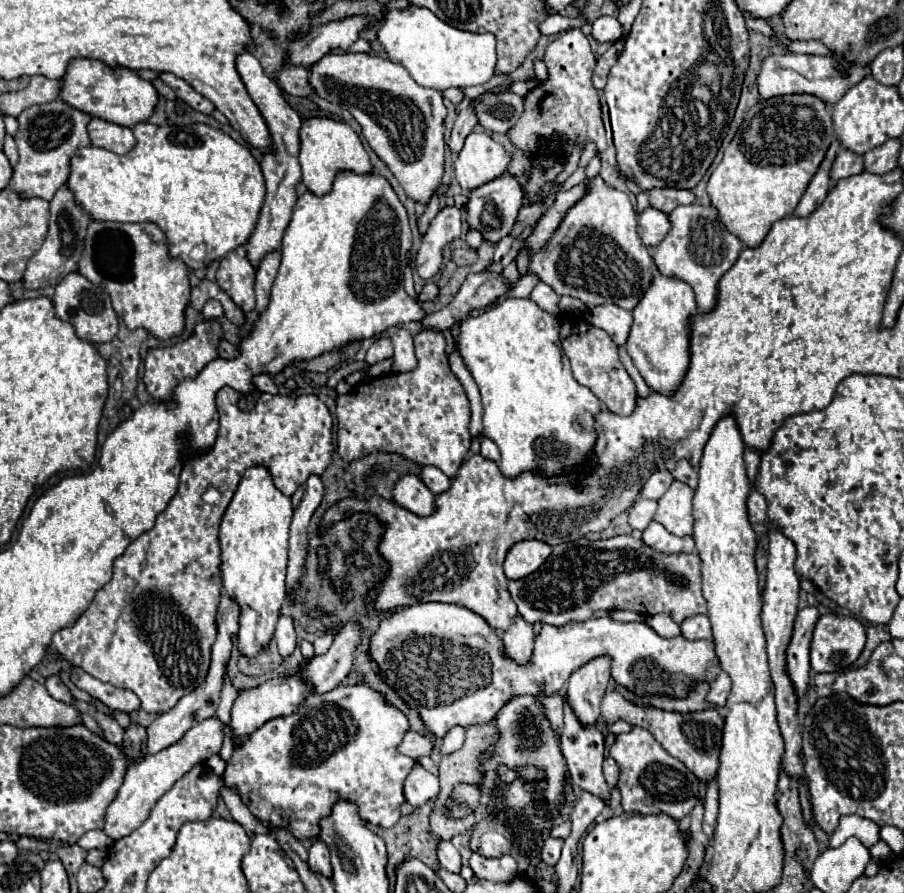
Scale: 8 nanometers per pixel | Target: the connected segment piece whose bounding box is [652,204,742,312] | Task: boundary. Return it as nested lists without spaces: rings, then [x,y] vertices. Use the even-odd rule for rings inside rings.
[[[688,204],[688,206],[678,206],[670,214],[670,232],[666,238],[658,244],[656,252],[652,252],[652,258],[660,270],[660,274],[666,276],[676,276],[688,282],[696,294],[696,304],[702,312],[708,312],[716,304],[716,286],[718,280],[732,268],[736,262],[742,242],[738,236],[728,232],[722,224],[720,232],[720,218],[718,210],[714,206],[700,206],[700,204]]]

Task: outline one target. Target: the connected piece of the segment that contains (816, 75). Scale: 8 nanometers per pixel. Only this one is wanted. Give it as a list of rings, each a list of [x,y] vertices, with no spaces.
[[[778,54],[778,56],[768,56],[762,64],[762,70],[758,74],[758,92],[760,98],[774,98],[774,96],[784,96],[784,94],[814,94],[822,98],[828,108],[832,108],[850,86],[854,86],[858,80],[862,80],[870,68],[862,66],[852,66],[846,60],[838,60],[842,66],[848,68],[848,76],[842,76],[838,70],[834,70],[834,62],[838,58],[824,58],[824,56],[808,56],[808,54]]]

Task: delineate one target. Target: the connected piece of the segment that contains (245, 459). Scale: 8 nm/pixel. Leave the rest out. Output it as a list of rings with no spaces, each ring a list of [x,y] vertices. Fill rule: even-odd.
[[[222,388],[216,396],[216,404],[220,412],[216,444],[208,452],[194,456],[184,464],[180,488],[168,508],[156,518],[154,528],[138,536],[126,552],[116,558],[112,580],[96,592],[94,600],[72,628],[64,628],[54,634],[47,648],[50,662],[66,660],[106,684],[136,692],[142,700],[142,710],[146,712],[168,712],[182,696],[190,694],[206,678],[210,666],[210,646],[216,638],[216,608],[222,590],[218,524],[222,522],[244,470],[250,466],[266,466],[276,488],[286,496],[292,496],[310,474],[324,472],[334,450],[332,416],[318,396],[310,394],[288,398],[280,394],[262,394],[252,412],[240,412],[238,394],[230,388]],[[220,482],[228,484],[228,490],[222,494],[222,502],[216,506],[206,504],[202,500],[204,490]]]

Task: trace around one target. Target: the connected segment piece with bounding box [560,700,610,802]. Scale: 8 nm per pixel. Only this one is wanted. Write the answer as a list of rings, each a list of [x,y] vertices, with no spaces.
[[[564,700],[564,728],[562,728],[562,734],[560,734],[560,746],[564,748],[562,752],[564,752],[564,758],[568,762],[572,784],[582,788],[582,790],[586,790],[586,792],[598,794],[598,796],[602,796],[608,802],[610,790],[608,790],[608,784],[606,784],[606,780],[602,776],[604,736],[602,736],[602,732],[598,730],[596,724],[582,724],[574,716],[574,710],[570,708],[570,704],[566,704],[566,700]]]

